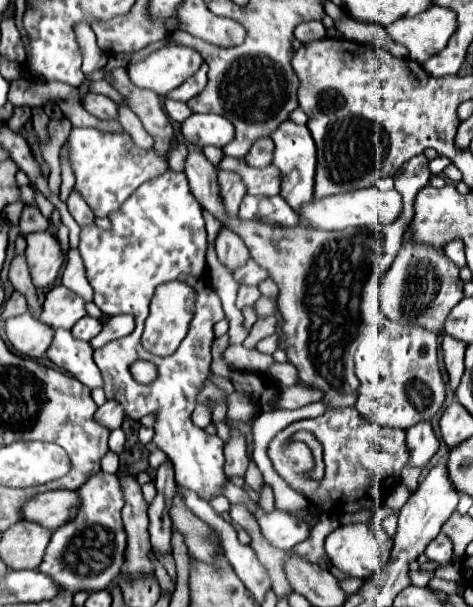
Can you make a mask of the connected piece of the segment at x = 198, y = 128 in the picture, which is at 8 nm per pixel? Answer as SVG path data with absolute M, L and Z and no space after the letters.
M191 114L181 124L181 134L185 142L191 142L199 148L211 144L223 148L233 140L233 124L219 114Z

